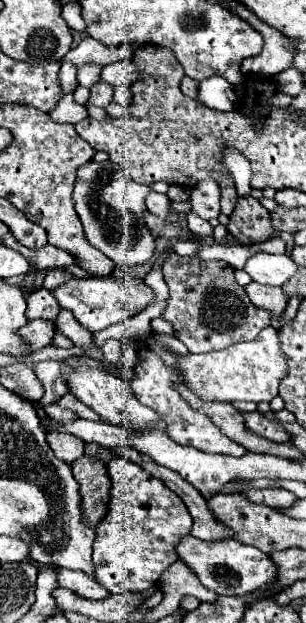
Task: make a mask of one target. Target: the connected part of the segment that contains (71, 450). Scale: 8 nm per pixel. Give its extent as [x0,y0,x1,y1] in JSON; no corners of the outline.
[47,433,85,463]

